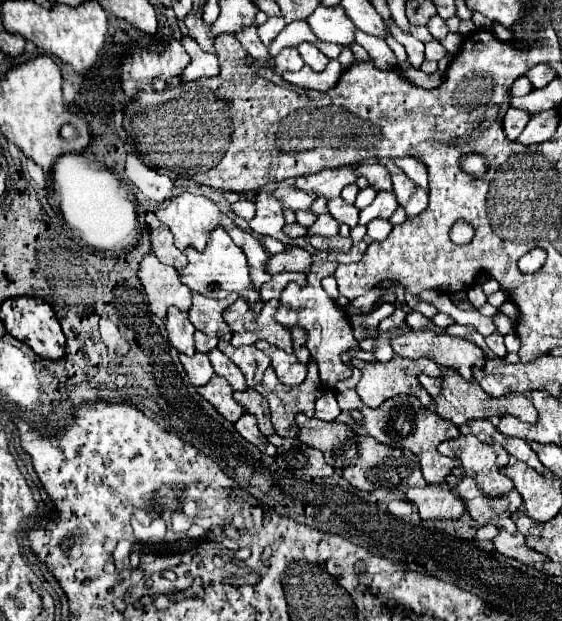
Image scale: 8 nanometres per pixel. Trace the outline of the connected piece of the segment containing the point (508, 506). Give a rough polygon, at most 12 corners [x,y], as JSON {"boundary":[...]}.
{"boundary":[[463,478],[455,492],[471,518],[517,532],[511,514],[523,502],[513,490],[487,498],[473,478]]}

